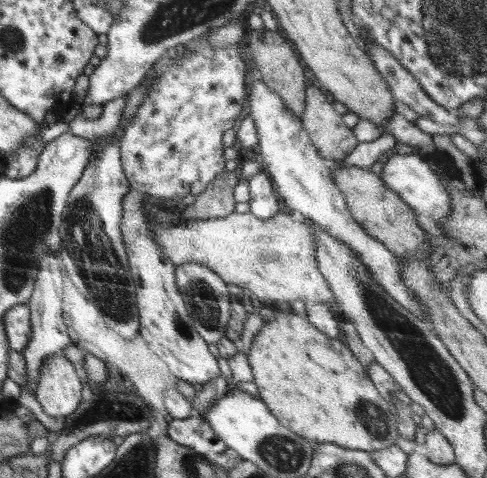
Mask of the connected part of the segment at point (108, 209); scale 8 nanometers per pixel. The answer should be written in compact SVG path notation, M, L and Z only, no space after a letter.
M126 95L116 98L102 106L103 112L96 120L78 118L69 124L69 131L73 135L90 142L99 142L100 150L71 190L63 222L59 227L59 234L62 236L59 254L63 259L64 275L84 294L88 302L92 302L100 310L106 326L122 338L134 338L140 330L138 291L120 231L123 220L121 202L130 189L120 157L122 137L118 132L127 102Z

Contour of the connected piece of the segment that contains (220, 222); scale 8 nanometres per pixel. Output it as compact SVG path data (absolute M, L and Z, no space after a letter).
M148 209L146 212L156 242L175 266L198 262L216 272L226 284L248 288L262 304L278 300L310 300L328 305L332 313L342 318L343 308L336 302L335 292L319 270L312 228L292 219L290 214L280 212L275 218L264 221L255 218L250 212L235 212L225 218L195 220L163 227L155 219L153 211Z

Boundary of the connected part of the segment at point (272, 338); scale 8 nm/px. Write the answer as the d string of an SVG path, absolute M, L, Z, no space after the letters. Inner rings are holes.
M280 312L254 336L247 358L260 398L272 406L272 414L285 427L304 438L368 452L394 445L400 436L396 432L398 416L390 412L390 404L380 398L364 368L342 342L334 340L332 350L332 338L308 324L306 318ZM290 322L304 322L298 326L302 330L294 330Z

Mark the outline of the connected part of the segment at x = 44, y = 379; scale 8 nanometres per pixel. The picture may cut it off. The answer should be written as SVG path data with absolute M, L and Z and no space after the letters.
M62 354L50 356L40 368L40 380L34 394L46 414L55 418L72 414L82 400L82 382L72 362Z

